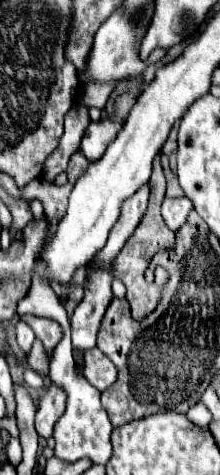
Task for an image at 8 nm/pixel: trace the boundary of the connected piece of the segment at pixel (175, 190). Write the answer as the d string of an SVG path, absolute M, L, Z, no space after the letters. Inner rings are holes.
M168 171L166 177L168 177L168 191L166 191L166 195L168 195L168 197L182 197L184 191L182 191L182 187L178 185L176 175L174 175L172 171Z

